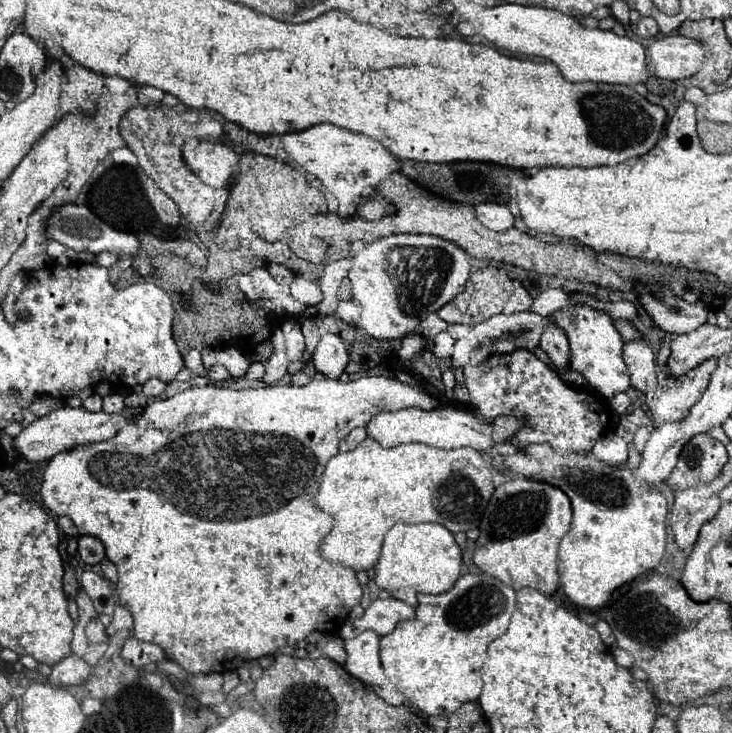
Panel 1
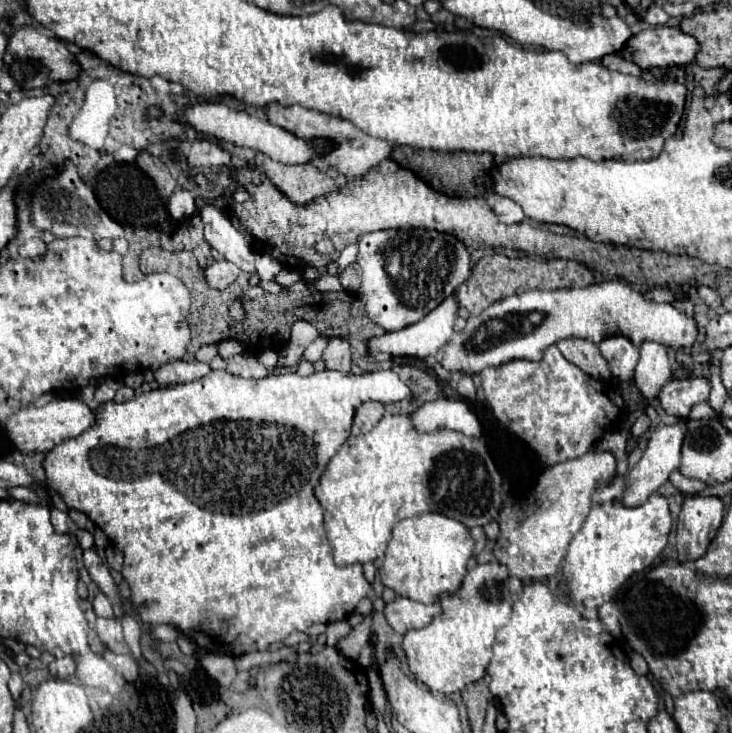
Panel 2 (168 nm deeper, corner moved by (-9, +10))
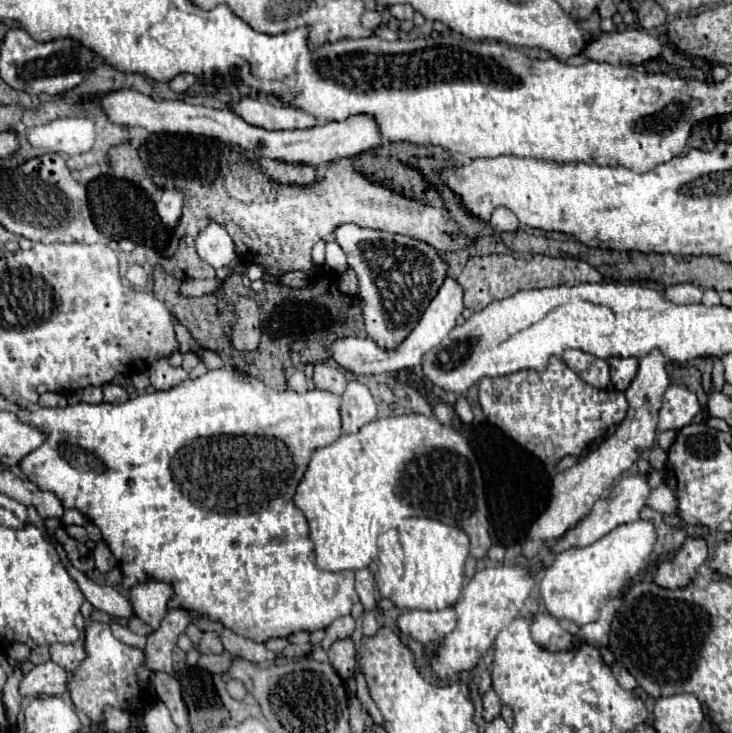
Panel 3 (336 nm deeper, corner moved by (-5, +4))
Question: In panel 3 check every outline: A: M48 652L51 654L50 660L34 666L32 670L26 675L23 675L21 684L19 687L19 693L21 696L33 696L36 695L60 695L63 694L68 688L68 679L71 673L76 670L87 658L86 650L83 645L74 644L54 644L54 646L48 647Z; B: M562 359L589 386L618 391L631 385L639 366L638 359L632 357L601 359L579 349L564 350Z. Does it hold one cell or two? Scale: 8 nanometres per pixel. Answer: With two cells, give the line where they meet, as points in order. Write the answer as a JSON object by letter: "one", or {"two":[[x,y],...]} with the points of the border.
{"A":{"two":[[50,659],[61,665],[70,674]]},"B":{"two":[[606,359],[609,367],[610,382],[613,387]]}}

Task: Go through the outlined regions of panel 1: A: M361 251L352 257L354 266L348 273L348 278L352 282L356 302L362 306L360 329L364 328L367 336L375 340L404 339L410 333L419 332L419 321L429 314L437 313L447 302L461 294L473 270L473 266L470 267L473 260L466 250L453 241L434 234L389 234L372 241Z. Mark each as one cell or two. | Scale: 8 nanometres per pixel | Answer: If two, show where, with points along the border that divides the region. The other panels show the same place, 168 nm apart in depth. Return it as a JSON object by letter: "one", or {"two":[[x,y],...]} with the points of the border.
{"A":"one"}

